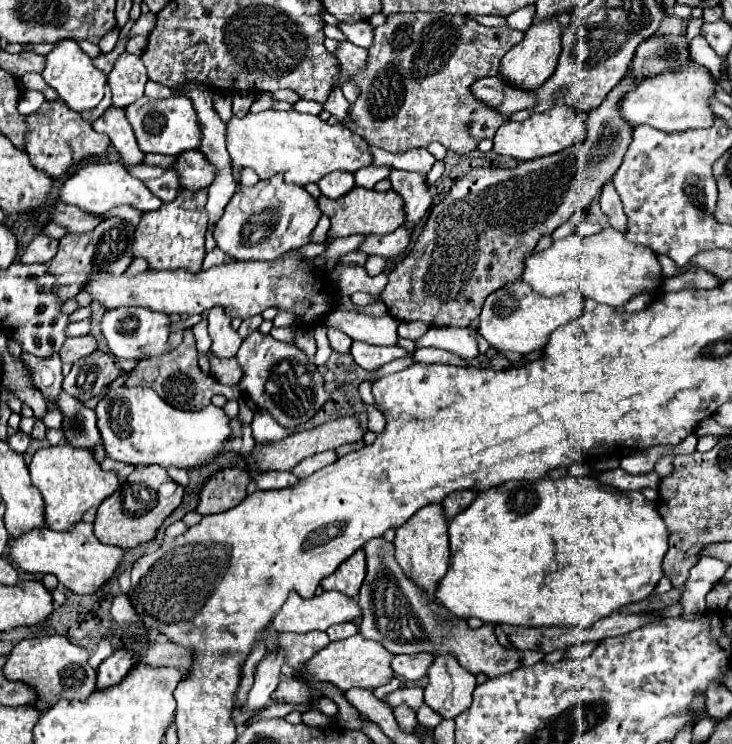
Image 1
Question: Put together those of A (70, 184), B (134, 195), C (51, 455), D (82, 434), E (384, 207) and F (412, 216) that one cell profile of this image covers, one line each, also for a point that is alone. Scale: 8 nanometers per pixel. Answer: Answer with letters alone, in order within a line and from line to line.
A B
C
D
E
F

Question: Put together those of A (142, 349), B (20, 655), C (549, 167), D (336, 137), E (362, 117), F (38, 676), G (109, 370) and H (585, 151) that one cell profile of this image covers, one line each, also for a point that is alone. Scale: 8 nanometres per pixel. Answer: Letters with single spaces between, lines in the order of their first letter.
A
B F
C H
D
E
G

